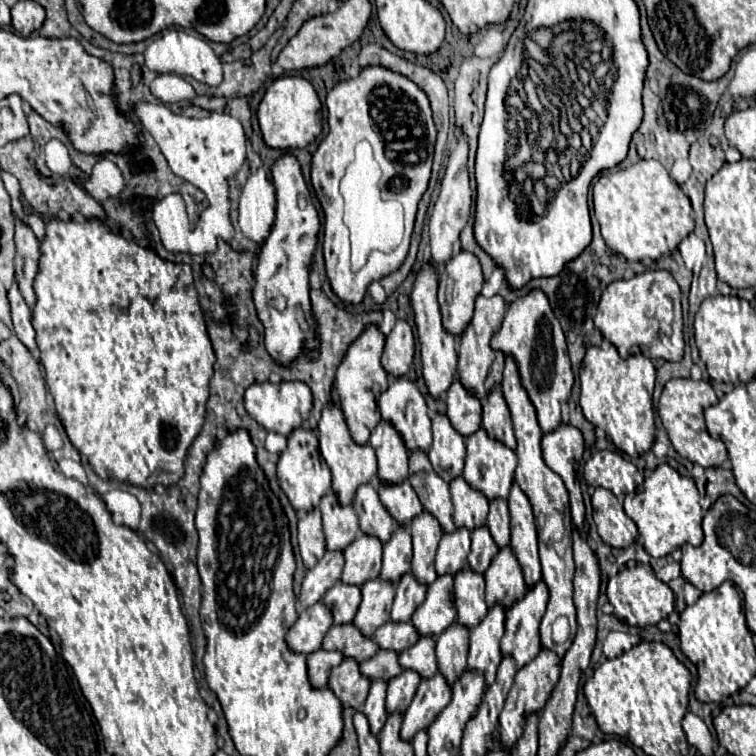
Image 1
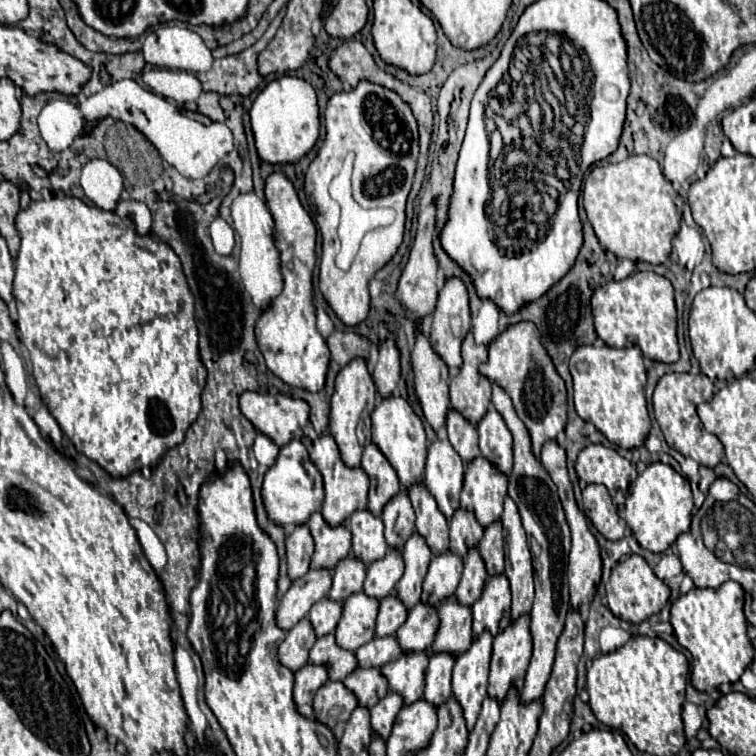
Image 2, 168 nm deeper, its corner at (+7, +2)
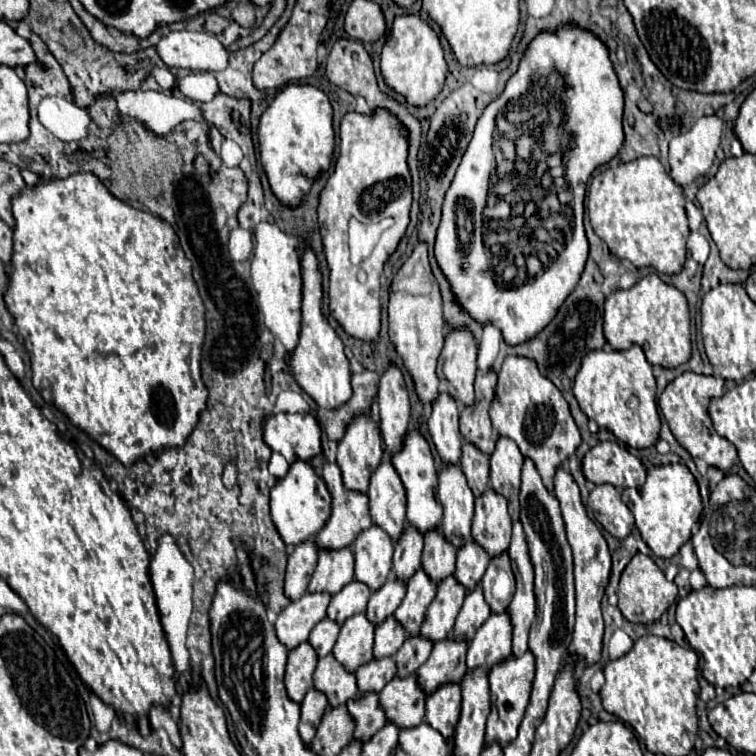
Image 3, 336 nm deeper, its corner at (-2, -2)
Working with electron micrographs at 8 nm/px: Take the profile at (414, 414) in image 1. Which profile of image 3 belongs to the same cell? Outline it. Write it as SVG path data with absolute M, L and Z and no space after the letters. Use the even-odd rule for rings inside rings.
M409 428L403 438L401 450L391 456L391 462L397 470L397 474L401 476L405 490L407 490L407 522L423 534L427 530L437 528L441 524L441 504L437 504L437 498L435 498L437 470L435 470L435 460L433 460L429 442L421 436L419 430Z

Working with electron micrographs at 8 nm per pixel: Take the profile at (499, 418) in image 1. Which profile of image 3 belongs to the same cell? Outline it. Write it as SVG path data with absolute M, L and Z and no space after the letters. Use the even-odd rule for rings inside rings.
M499 438L491 454L491 486L509 500L509 514L513 520L519 518L519 486L521 486L521 464L523 454L511 438Z

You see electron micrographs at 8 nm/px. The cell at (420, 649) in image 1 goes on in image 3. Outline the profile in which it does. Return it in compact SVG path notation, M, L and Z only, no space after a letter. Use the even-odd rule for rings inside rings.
M409 674L407 678L395 676L381 690L379 698L387 720L395 722L399 728L411 728L425 720L427 692L423 690L417 674Z

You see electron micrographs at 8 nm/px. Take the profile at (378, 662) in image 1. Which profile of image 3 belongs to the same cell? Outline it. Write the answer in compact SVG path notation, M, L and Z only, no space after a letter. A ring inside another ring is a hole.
M367 692L367 694L357 696L355 700L347 702L347 708L349 708L349 714L357 722L355 738L361 742L367 742L387 722L387 718L383 718L383 706L379 706L377 692Z

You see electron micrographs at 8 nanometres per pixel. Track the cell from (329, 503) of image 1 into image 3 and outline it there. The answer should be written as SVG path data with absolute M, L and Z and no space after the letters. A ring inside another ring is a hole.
M321 548L317 568L309 584L309 592L337 594L345 584L353 580L353 566L355 556L351 548L339 548L339 550Z

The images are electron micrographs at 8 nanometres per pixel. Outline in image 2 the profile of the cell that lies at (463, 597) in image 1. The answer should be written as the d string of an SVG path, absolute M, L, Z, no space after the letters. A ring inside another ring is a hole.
M450 598L442 610L438 610L440 626L436 630L436 638L428 648L428 654L450 654L460 656L470 648L472 642L472 614L468 606Z

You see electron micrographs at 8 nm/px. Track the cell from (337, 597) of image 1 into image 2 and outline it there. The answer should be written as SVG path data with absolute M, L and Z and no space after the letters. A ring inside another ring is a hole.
M324 598L322 602L316 602L308 614L308 620L316 632L316 636L326 636L336 630L336 624L342 616L342 604L334 602L330 598Z

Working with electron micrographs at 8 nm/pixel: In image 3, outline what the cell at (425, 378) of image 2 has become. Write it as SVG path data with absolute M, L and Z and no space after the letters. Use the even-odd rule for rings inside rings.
M439 392L429 416L429 432L441 454L443 462L457 464L461 456L461 432L459 432L459 408L451 394Z

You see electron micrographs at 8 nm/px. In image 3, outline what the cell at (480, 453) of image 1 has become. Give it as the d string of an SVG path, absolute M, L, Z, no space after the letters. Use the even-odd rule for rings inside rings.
M487 488L479 498L475 498L473 538L491 556L501 554L509 548L511 516L507 512L507 498L495 494L495 490L491 488Z

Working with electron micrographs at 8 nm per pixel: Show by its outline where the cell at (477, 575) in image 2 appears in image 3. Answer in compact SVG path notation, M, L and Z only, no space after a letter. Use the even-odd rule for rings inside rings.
M477 584L465 596L463 608L461 608L459 618L455 622L455 628L453 628L453 638L455 640L471 640L475 636L475 630L489 618L489 614L491 614L491 610L485 602L483 586Z

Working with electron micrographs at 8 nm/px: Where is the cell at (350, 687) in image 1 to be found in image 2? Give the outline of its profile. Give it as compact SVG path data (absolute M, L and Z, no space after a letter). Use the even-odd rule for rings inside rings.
M326 682L314 696L314 718L316 722L334 730L336 724L350 718L356 706L354 694L350 694L342 682Z

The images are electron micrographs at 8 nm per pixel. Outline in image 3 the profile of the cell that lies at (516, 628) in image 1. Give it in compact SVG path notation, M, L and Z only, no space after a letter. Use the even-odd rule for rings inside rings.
M527 650L523 656L515 658L513 654L507 656L503 662L495 664L489 674L489 686L491 686L491 714L487 718L487 736L485 742L491 742L493 738L499 740L501 746L507 746L511 740L515 740L519 722L523 720L525 708L529 704L531 696L531 682L535 678L535 656L531 650Z

